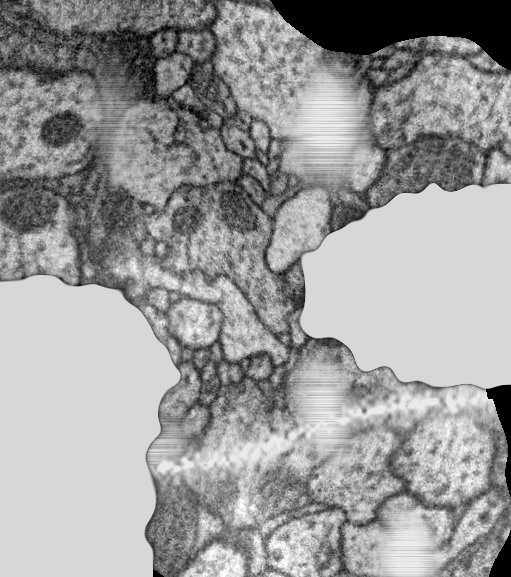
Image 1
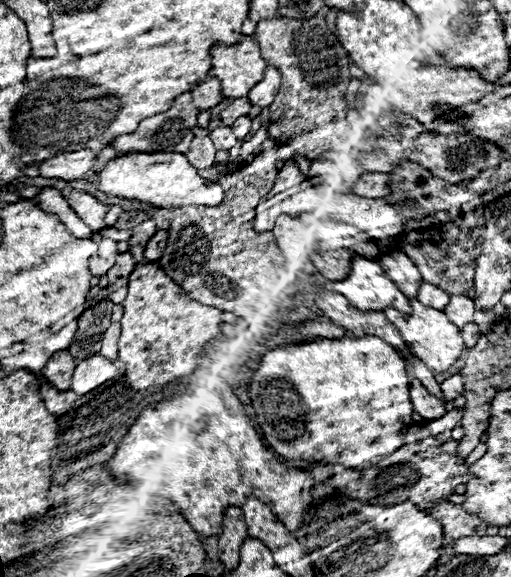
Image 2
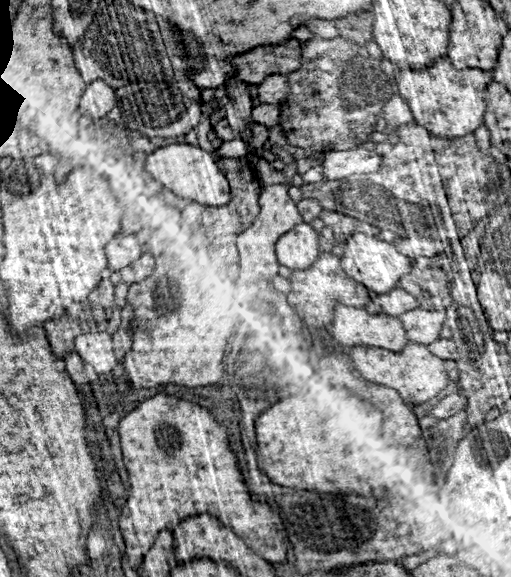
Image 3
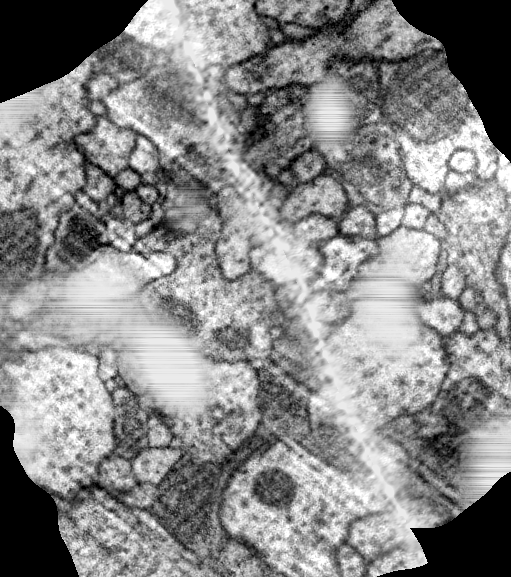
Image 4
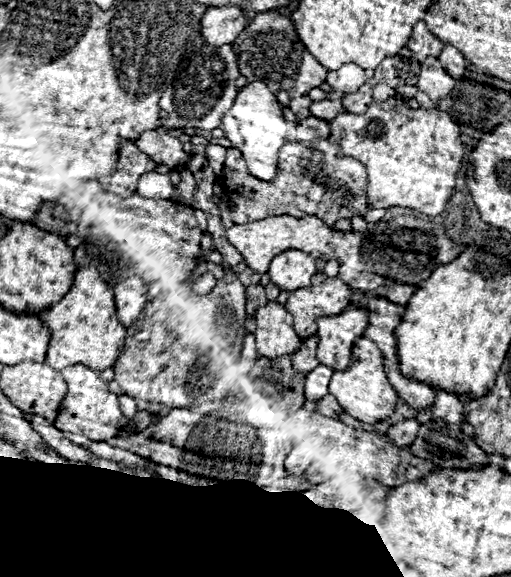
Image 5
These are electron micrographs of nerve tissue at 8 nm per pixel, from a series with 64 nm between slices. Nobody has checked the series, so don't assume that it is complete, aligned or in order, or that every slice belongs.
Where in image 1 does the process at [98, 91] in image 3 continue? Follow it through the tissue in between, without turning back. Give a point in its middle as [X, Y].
[366, 163]

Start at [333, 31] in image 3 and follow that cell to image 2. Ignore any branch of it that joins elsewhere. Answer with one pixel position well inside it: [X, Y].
[264, 6]

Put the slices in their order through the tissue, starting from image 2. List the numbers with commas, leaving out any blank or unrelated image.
2, 4, 1, 5, 3

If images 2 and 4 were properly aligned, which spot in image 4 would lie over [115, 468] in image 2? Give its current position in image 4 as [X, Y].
[227, 535]

